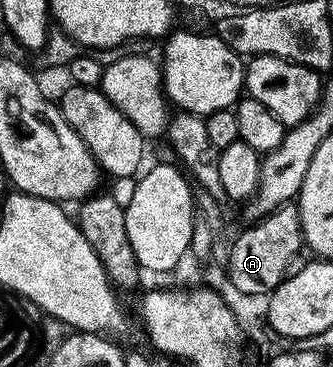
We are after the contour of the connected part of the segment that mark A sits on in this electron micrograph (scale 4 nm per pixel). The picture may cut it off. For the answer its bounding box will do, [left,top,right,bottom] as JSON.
[226,202,304,295]

